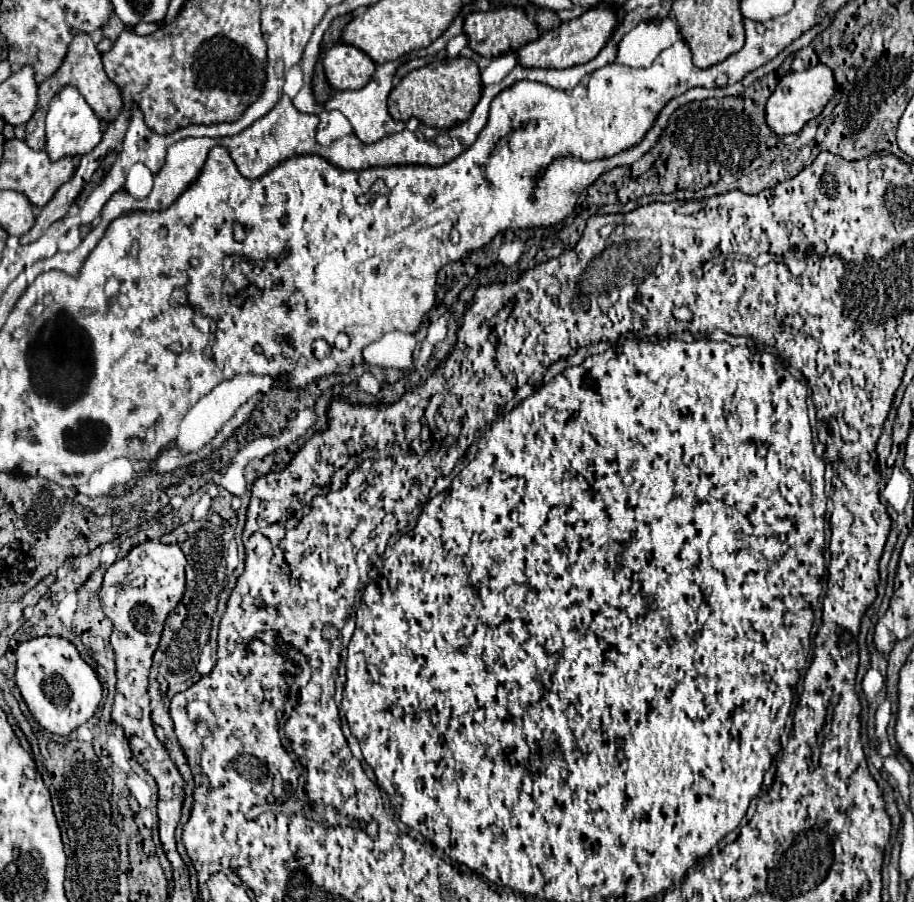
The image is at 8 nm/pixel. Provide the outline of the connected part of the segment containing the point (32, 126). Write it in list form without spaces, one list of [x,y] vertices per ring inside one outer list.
[[[77,33],[69,45],[69,51],[67,51],[61,67],[51,77],[47,77],[39,87],[39,109],[35,111],[35,117],[25,125],[25,131],[27,131],[25,143],[31,149],[45,149],[45,115],[49,109],[49,101],[53,95],[57,95],[67,85],[79,89],[79,93],[85,97],[85,101],[91,105],[91,109],[95,109],[95,113],[99,113],[99,119],[115,121],[117,115],[121,113],[121,107],[123,107],[121,89],[107,77],[103,63],[101,63],[101,53],[97,51],[91,37],[87,33]]]

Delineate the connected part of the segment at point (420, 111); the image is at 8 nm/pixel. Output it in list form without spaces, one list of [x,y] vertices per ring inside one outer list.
[[[437,59],[401,79],[389,95],[389,113],[395,121],[409,121],[411,117],[417,117],[427,127],[451,129],[471,117],[473,107],[479,103],[481,89],[481,71],[473,59]]]

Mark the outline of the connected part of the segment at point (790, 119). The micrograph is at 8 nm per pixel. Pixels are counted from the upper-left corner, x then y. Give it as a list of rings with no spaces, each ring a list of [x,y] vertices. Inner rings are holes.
[[[815,65],[809,67],[805,71],[793,71],[787,73],[775,87],[775,91],[771,93],[771,97],[767,99],[765,105],[765,123],[769,125],[769,129],[777,135],[791,135],[791,133],[799,133],[801,127],[817,117],[823,107],[827,105],[827,101],[835,95],[835,79],[831,69],[827,69],[827,65]]]

